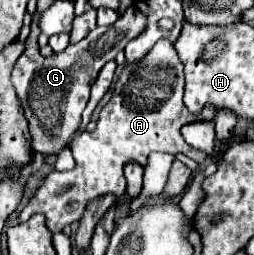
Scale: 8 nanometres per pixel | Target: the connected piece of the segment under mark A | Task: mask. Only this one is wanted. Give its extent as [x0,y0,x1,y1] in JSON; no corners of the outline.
[19,39,215,233]

